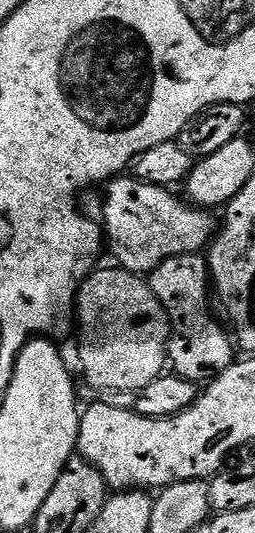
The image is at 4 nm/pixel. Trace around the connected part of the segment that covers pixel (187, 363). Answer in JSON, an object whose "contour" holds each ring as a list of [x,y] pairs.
{"contour":[[[202,254],[169,257],[149,273],[149,282],[157,301],[165,309],[171,323],[171,339],[167,343],[169,367],[182,379],[206,380],[236,362],[236,344],[222,322],[211,316],[207,308],[209,295],[209,263]]]}

